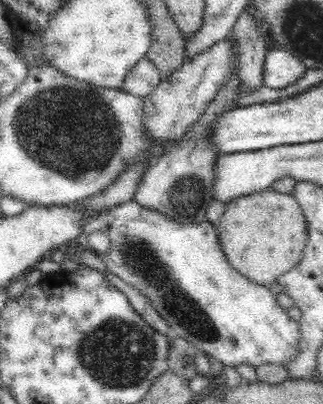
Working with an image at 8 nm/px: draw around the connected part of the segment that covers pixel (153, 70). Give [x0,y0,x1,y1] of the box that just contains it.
[120,56,161,98]

